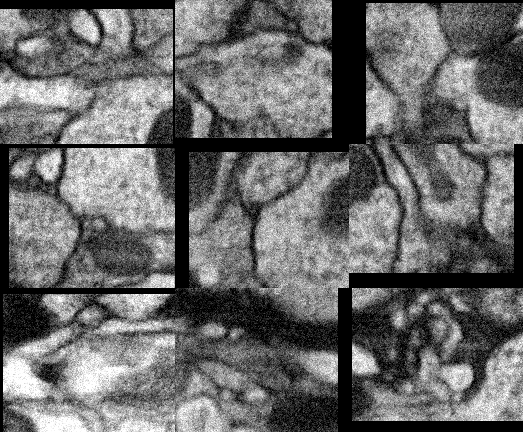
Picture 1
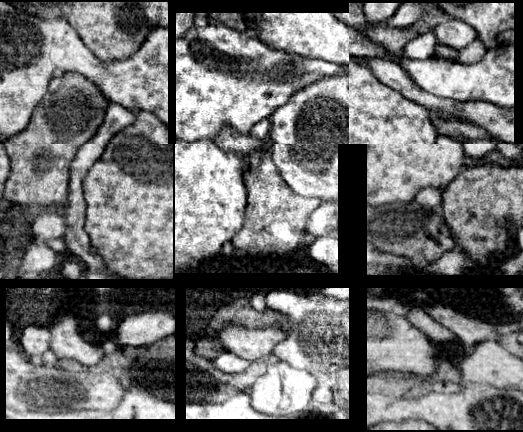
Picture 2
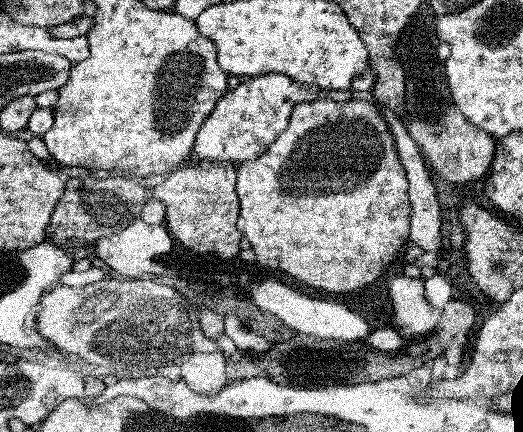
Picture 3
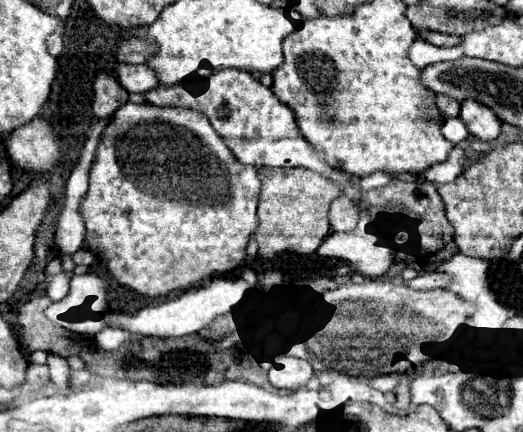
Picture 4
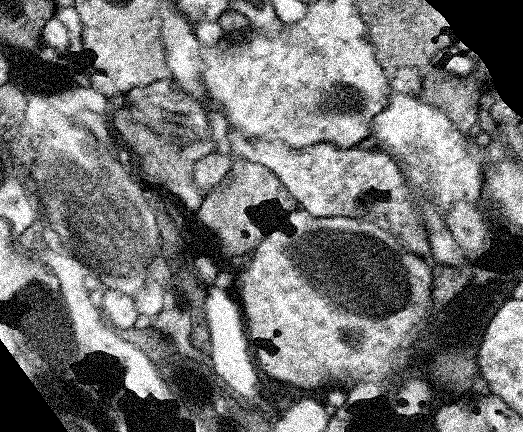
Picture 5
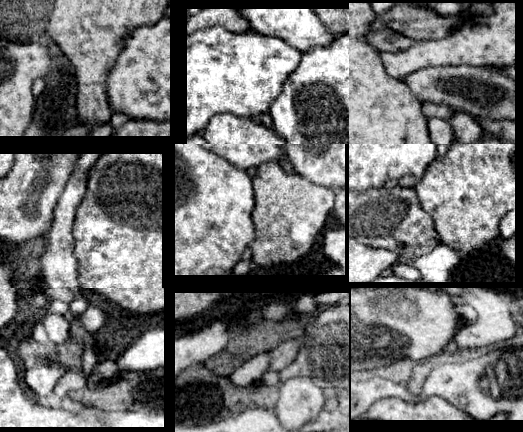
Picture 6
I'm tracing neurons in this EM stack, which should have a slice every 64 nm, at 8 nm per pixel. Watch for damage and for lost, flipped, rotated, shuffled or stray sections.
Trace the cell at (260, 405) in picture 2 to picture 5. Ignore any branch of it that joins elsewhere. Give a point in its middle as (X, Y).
(120, 309)

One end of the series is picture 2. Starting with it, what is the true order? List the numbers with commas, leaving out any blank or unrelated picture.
2, 1, 6, 3, 4, 5

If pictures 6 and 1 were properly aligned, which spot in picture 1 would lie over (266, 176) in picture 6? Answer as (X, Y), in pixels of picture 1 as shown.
(238, 218)

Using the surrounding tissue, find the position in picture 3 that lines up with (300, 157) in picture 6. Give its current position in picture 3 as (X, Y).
(185, 150)

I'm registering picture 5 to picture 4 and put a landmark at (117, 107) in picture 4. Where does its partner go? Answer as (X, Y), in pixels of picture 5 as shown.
(435, 279)

